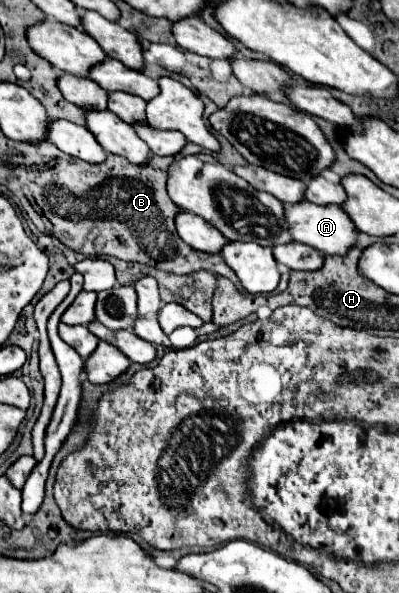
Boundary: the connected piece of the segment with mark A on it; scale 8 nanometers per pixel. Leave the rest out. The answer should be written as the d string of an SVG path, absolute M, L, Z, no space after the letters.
M299 201L299 203L283 203L285 209L285 219L289 221L289 233L293 233L293 239L299 243L305 243L313 249L319 249L329 255L345 255L347 249L355 243L357 239L357 229L347 217L347 213L341 211L337 205L317 205L309 201Z

